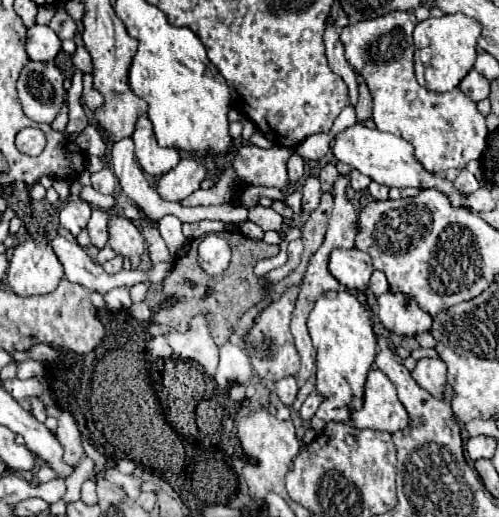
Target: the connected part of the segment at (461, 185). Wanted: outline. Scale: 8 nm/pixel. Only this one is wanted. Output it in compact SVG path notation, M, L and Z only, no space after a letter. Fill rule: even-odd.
M461 169L461 171L459 171L459 175L455 177L453 185L455 185L461 193L465 193L465 195L469 195L469 193L473 193L473 191L477 191L477 189L480 188L480 182L475 179L475 175L469 173L467 169Z

